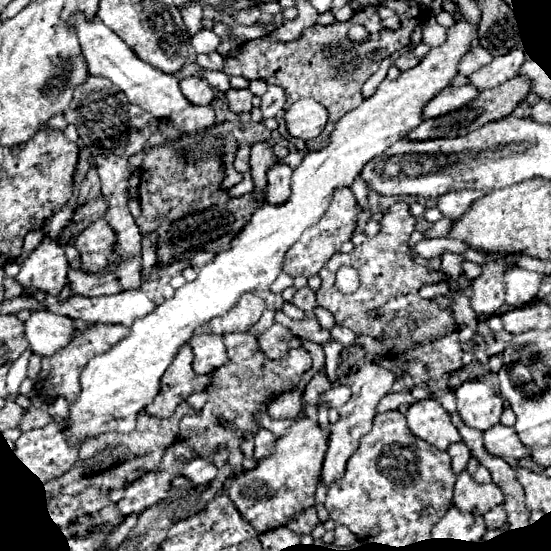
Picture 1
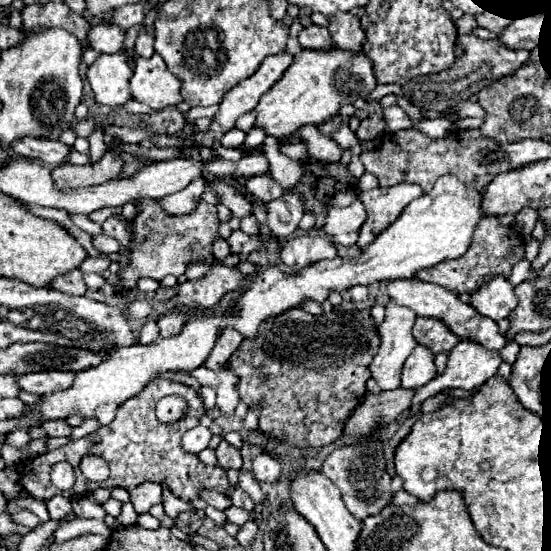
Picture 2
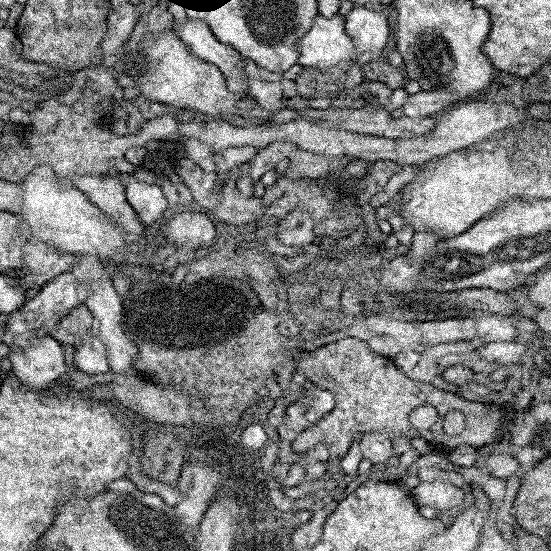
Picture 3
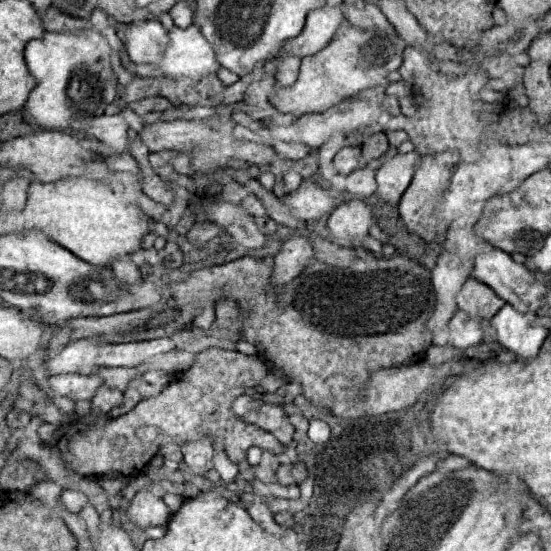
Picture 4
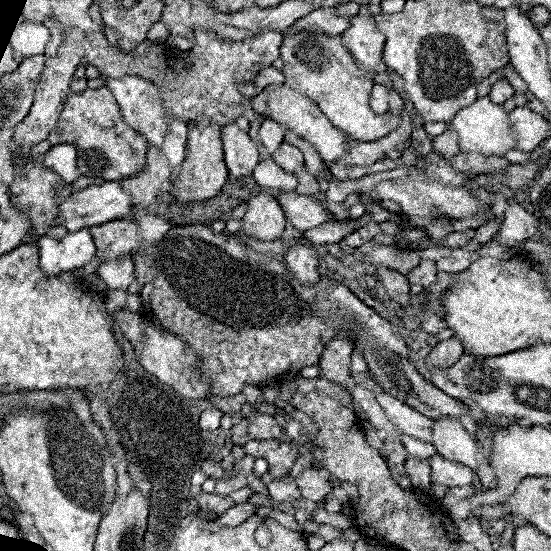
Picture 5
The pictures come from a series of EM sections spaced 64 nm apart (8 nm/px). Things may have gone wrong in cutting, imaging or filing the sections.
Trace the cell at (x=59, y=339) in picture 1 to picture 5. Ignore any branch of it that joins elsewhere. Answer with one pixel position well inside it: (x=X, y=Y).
(x=61, y=158)

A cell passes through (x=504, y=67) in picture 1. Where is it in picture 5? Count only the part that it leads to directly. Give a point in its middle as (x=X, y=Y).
(x=453, y=442)

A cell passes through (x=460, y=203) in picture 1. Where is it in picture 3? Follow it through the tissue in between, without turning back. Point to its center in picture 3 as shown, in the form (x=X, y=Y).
(x=424, y=239)

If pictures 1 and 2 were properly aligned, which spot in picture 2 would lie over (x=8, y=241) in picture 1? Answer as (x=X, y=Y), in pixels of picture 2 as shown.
(x=497, y=396)

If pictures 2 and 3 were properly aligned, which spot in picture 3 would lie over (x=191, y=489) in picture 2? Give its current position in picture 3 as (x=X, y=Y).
(x=329, y=450)

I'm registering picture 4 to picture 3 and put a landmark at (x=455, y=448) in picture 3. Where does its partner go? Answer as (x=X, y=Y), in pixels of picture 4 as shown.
(x=122, y=472)

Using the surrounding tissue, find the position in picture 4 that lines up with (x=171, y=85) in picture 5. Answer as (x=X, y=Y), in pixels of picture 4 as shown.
(x=486, y=139)

